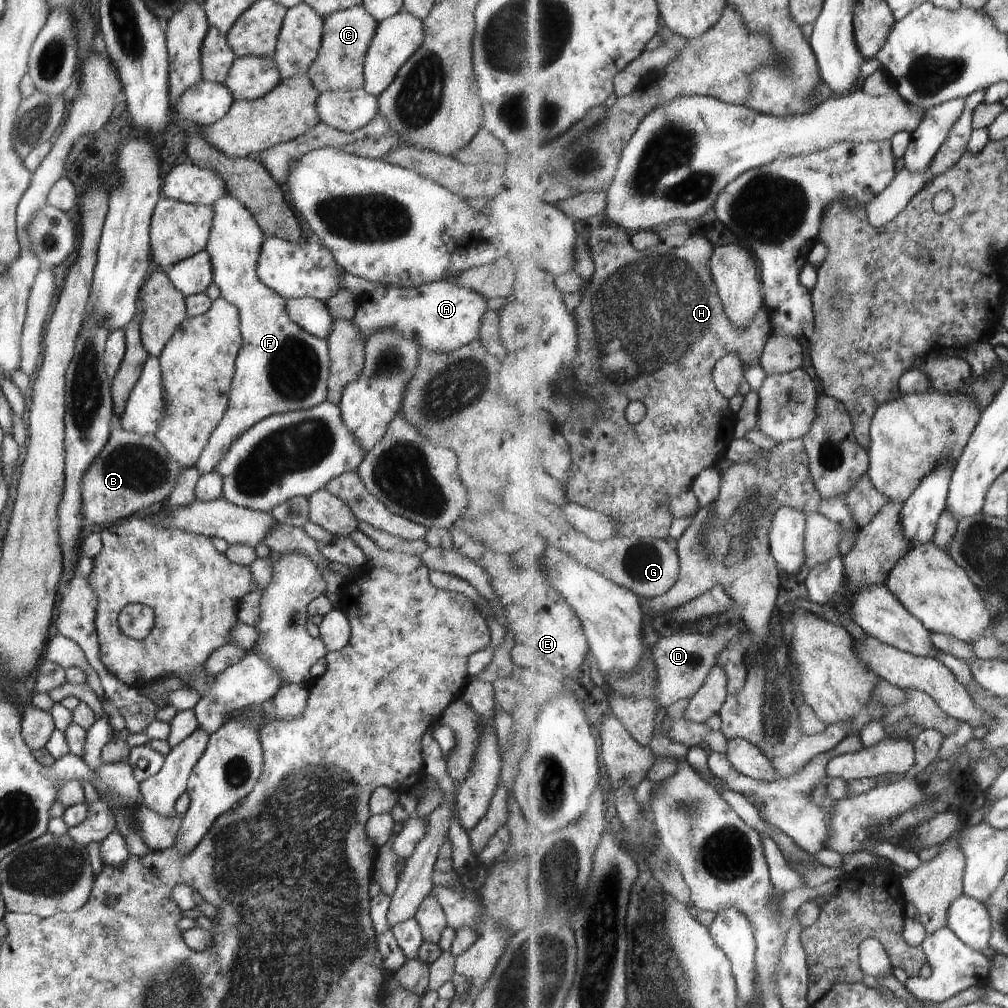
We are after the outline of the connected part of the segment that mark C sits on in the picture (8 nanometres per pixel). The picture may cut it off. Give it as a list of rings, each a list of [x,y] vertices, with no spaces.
[[[355,6],[343,11],[335,12],[324,19],[321,45],[316,60],[312,62],[307,75],[312,86],[319,93],[328,90],[362,89],[364,86],[365,56],[379,26],[364,6]]]

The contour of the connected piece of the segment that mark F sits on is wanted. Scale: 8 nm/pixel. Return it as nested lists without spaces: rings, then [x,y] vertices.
[[[228,193],[222,198],[218,198],[216,202],[212,202],[210,208],[214,210],[214,216],[212,216],[212,228],[210,228],[206,252],[211,258],[213,282],[220,288],[221,296],[236,306],[236,310],[240,314],[240,330],[243,341],[236,357],[226,414],[224,414],[222,422],[216,426],[216,430],[212,432],[212,436],[210,436],[206,448],[202,450],[200,460],[195,466],[200,475],[212,473],[212,470],[218,466],[218,460],[222,460],[222,456],[230,448],[230,444],[242,432],[260,420],[277,414],[300,412],[320,406],[326,401],[330,372],[330,352],[328,352],[326,340],[312,336],[295,322],[292,322],[290,315],[286,312],[286,299],[258,280],[256,264],[258,264],[260,248],[262,248],[262,242],[265,238],[254,215],[244,204]]]

